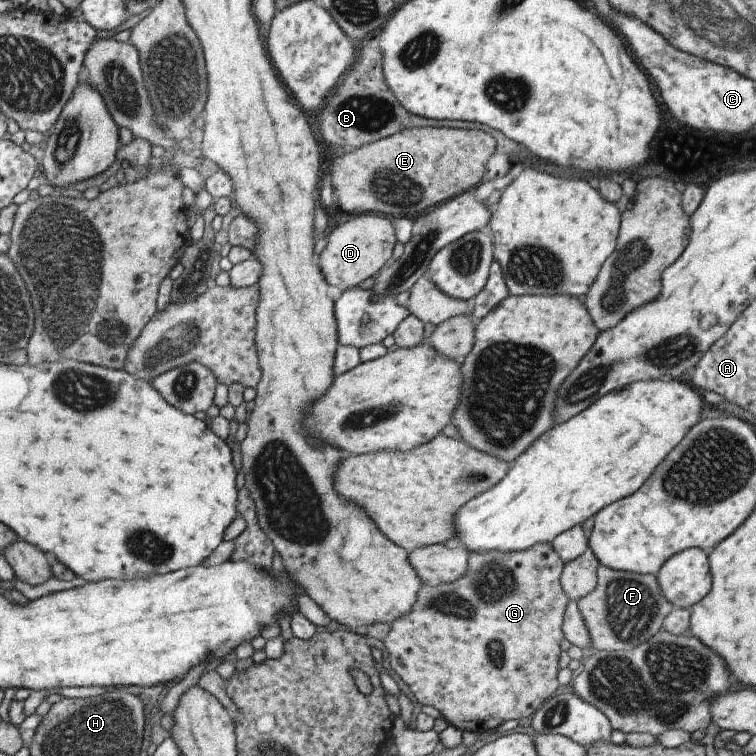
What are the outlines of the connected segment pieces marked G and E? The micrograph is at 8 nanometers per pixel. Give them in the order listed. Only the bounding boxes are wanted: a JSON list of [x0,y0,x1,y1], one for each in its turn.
[[382,542,568,734],[329,127,493,218]]

